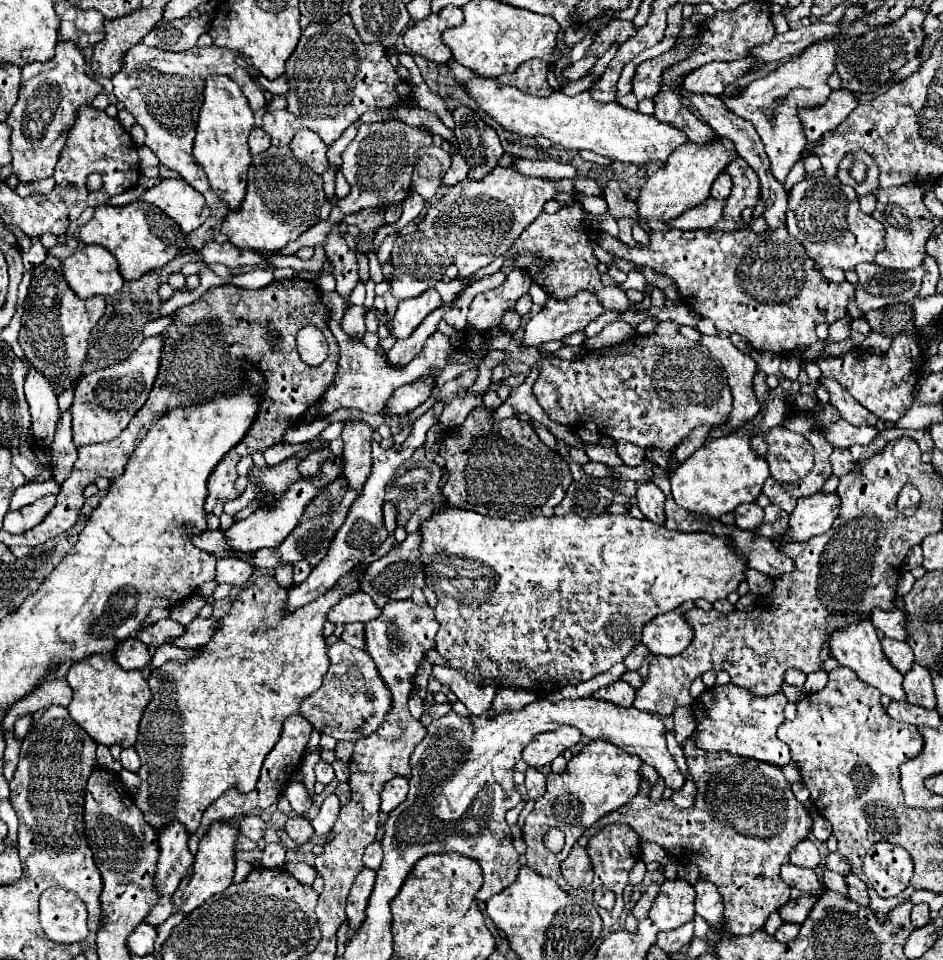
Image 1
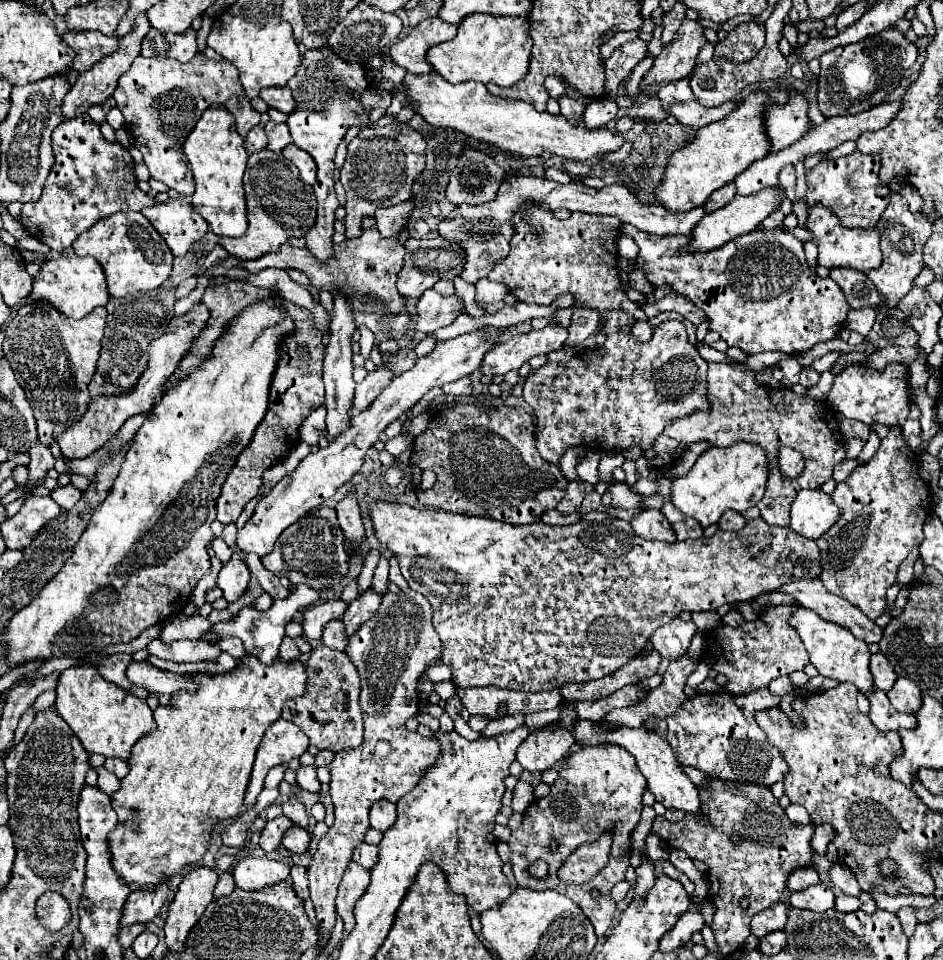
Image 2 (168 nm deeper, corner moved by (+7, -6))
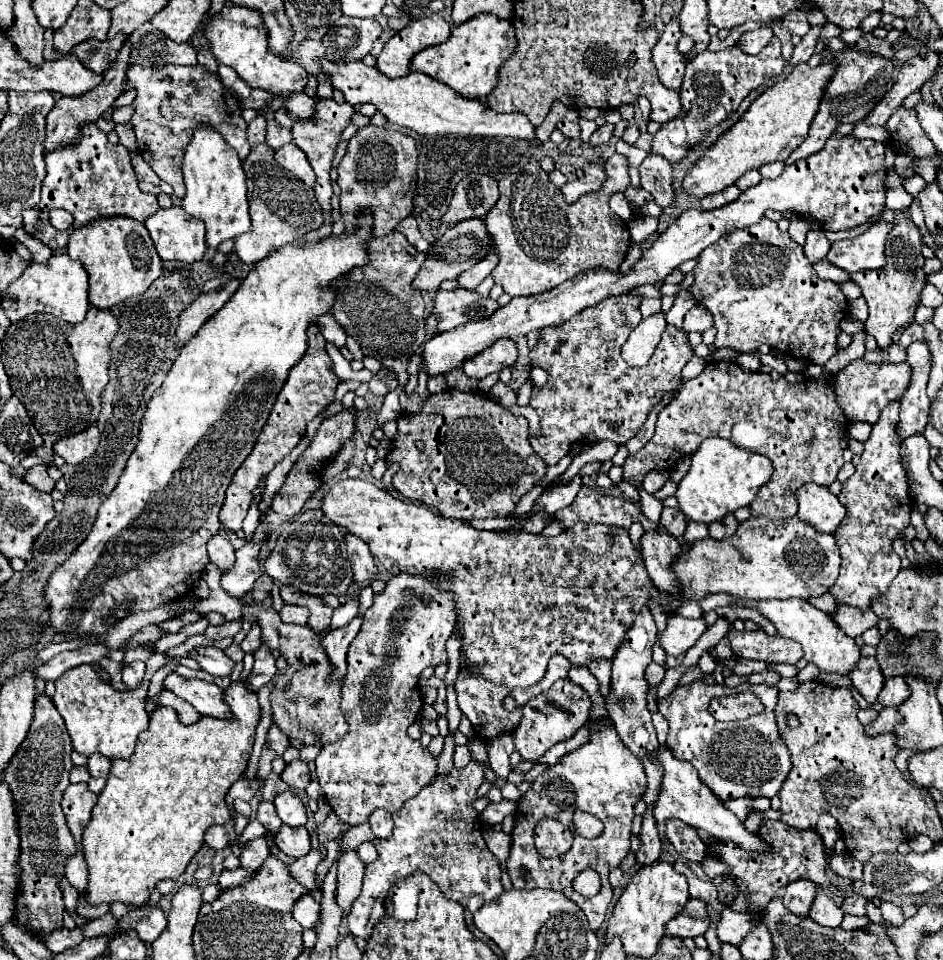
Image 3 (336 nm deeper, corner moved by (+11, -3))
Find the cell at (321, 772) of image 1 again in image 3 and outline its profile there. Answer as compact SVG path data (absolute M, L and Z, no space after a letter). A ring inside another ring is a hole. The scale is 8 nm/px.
M294 760L290 764L286 764L284 772L280 774L280 778L292 786L292 788L300 788L304 790L310 784L310 774L308 774L308 764L302 760Z

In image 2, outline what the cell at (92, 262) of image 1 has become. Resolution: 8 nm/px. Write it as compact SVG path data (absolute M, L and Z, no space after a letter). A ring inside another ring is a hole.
M58 255L58 257L48 259L42 265L40 273L34 277L32 299L44 299L52 303L54 307L58 307L58 311L62 311L66 317L82 319L94 307L106 305L110 295L106 291L106 275L98 261L90 257L78 257L78 255L72 255L72 257Z

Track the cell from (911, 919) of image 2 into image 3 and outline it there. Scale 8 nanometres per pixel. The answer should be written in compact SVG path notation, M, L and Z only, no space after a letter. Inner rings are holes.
M882 902L882 904L880 904L880 910L882 910L884 920L890 922L890 924L894 924L894 926L900 926L900 924L904 922L904 916L902 916L900 906L890 904L890 902Z

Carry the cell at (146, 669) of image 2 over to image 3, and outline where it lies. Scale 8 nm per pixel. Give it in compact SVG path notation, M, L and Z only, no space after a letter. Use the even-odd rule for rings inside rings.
M172 672L166 676L164 686L166 686L166 690L188 700L202 716L214 716L214 718L234 716L224 700L224 692L216 684L208 684L198 678L186 680Z

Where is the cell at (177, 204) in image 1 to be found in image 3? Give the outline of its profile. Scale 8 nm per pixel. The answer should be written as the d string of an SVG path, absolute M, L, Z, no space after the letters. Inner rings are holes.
M160 208L156 214L146 220L146 228L154 242L154 248L162 260L180 260L180 262L200 262L206 252L204 224L192 216L186 216L182 208Z

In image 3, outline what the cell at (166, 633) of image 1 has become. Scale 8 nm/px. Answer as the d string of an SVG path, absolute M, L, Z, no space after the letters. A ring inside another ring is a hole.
M202 646L200 650L192 650L188 658L194 658L200 668L212 676L230 676L236 666L220 648L214 646Z

